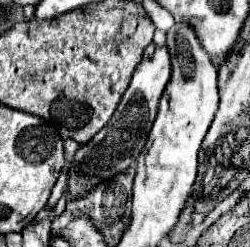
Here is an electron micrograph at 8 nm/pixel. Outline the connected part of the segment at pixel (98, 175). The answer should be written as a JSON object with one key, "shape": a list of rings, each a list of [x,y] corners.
{"shape":[[[156,47],[154,55],[150,59],[142,59],[140,65],[136,67],[132,81],[130,81],[126,93],[122,95],[122,101],[120,101],[118,109],[114,111],[112,119],[106,123],[106,127],[102,127],[86,145],[82,145],[76,151],[74,159],[70,161],[68,173],[66,173],[66,177],[68,177],[68,187],[66,187],[68,197],[66,199],[68,201],[86,195],[96,185],[110,181],[114,175],[124,173],[126,169],[130,169],[136,163],[140,151],[146,145],[150,127],[152,127],[156,111],[158,111],[158,101],[162,97],[162,91],[164,91],[168,79],[170,79],[168,49]]]}

